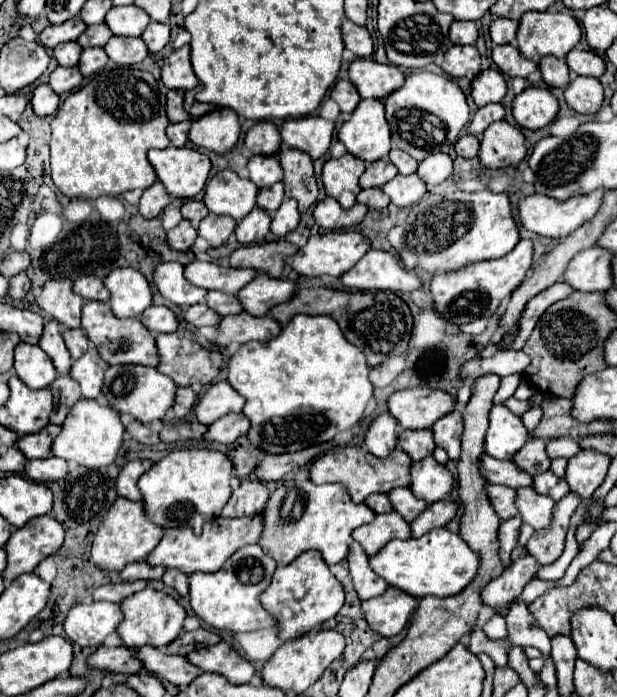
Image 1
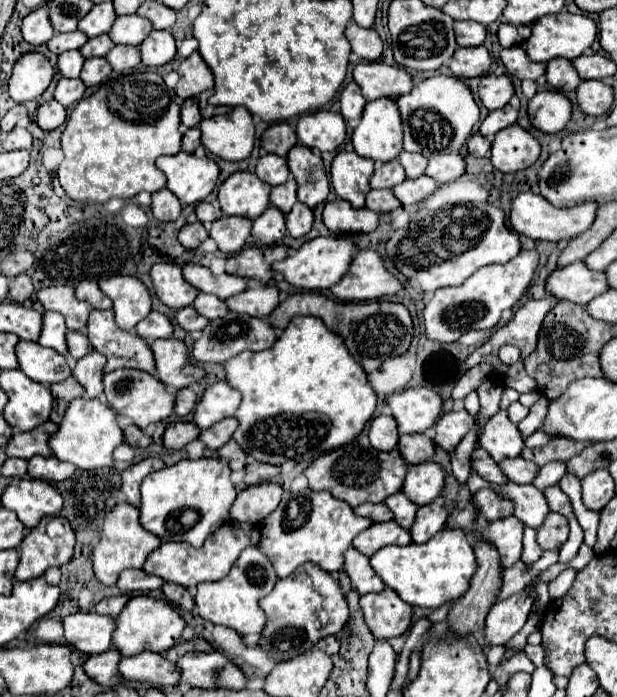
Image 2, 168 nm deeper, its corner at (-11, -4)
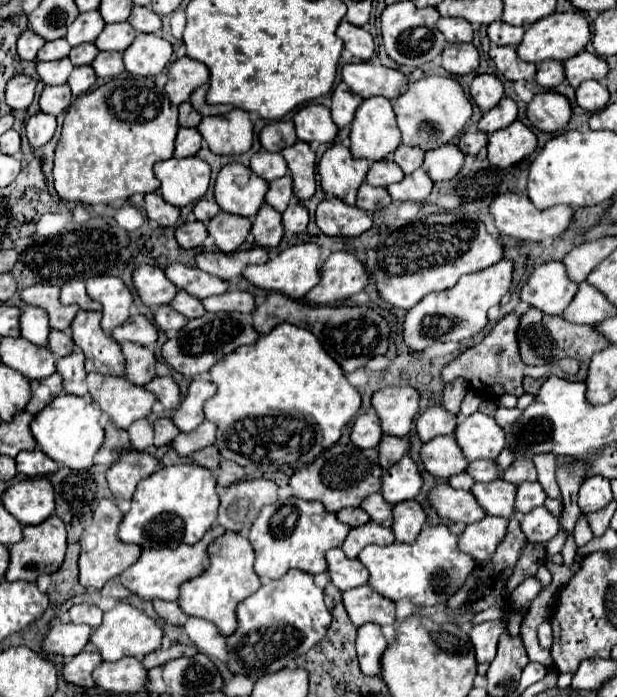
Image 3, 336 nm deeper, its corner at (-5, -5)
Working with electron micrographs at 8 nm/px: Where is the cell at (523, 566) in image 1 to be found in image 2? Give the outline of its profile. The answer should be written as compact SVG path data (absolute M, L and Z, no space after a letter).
M529 591L495 601L485 619L485 639L489 645L505 645L527 621L533 605Z

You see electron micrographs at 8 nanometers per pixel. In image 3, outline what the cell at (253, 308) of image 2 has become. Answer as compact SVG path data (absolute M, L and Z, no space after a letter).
M227 290L221 296L209 296L203 298L201 304L205 306L207 312L241 312L241 314L251 314L255 310L255 300L249 292L243 290Z

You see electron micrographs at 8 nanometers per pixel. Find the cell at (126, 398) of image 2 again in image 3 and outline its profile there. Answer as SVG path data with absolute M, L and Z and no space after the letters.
M87 374L87 386L91 398L117 428L129 428L137 418L149 416L157 400L155 394L149 394L143 386L135 386L121 376Z

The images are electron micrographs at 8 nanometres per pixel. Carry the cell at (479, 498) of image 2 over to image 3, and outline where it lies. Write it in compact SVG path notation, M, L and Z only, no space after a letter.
M449 484L433 486L427 492L427 502L437 512L437 516L447 518L451 522L471 524L485 516L485 510L481 510L471 492L455 490Z

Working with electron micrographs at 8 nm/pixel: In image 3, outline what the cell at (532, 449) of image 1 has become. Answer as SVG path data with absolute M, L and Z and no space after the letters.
M475 460L475 462L469 462L465 472L475 482L493 482L493 480L499 478L499 470L497 470L497 464L493 460Z

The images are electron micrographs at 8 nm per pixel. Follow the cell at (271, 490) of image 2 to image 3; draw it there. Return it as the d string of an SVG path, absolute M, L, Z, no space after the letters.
M265 478L243 480L229 486L225 494L221 494L217 520L227 530L243 532L255 522L261 508L273 502L277 502L275 482Z

